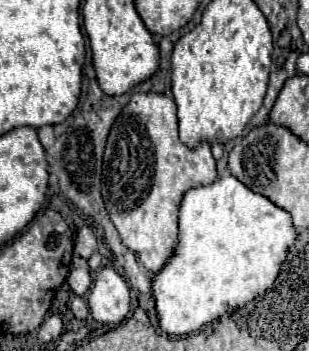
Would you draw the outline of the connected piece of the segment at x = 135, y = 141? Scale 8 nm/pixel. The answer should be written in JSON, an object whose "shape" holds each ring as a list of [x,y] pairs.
{"shape":[[[134,94],[122,114],[116,118],[104,152],[104,174],[102,174],[102,196],[110,220],[114,222],[122,244],[126,244],[146,270],[158,274],[166,260],[172,256],[178,244],[178,208],[182,196],[196,186],[206,186],[216,180],[216,160],[212,158],[210,146],[202,142],[196,150],[184,146],[178,138],[176,104],[166,94]]]}

